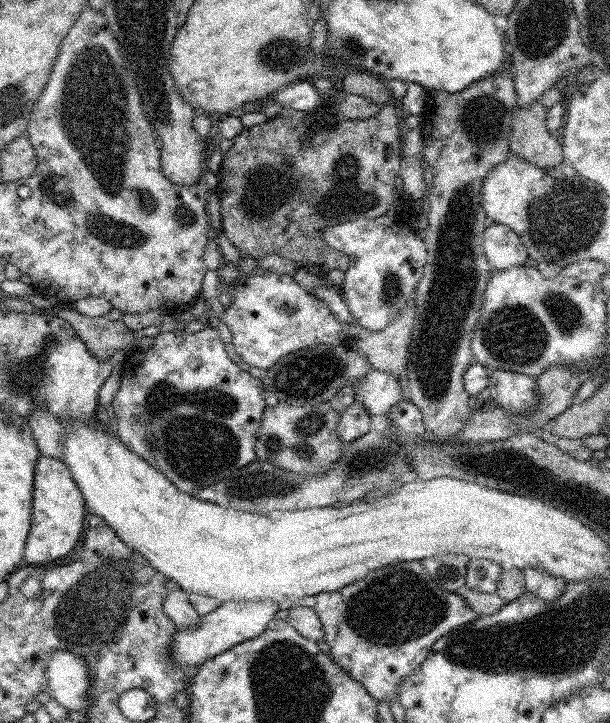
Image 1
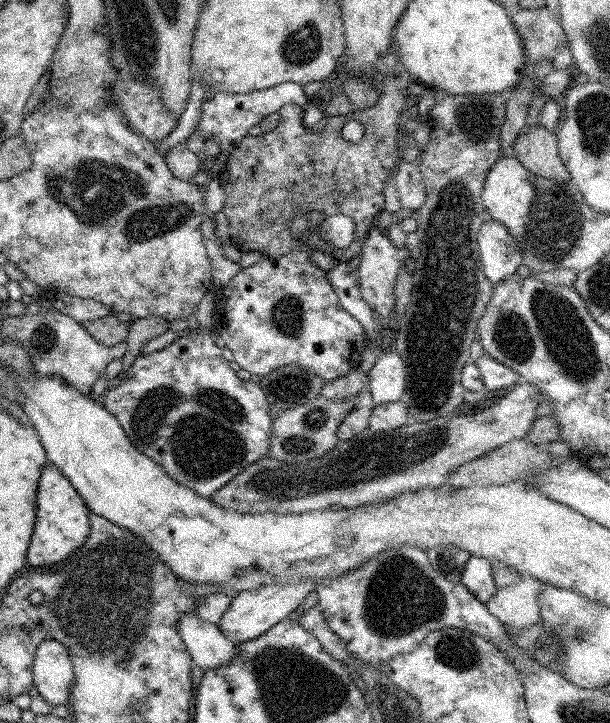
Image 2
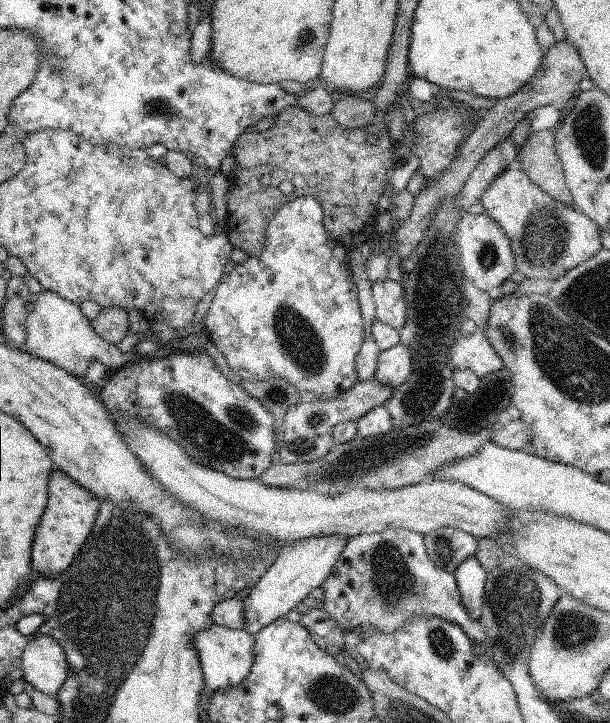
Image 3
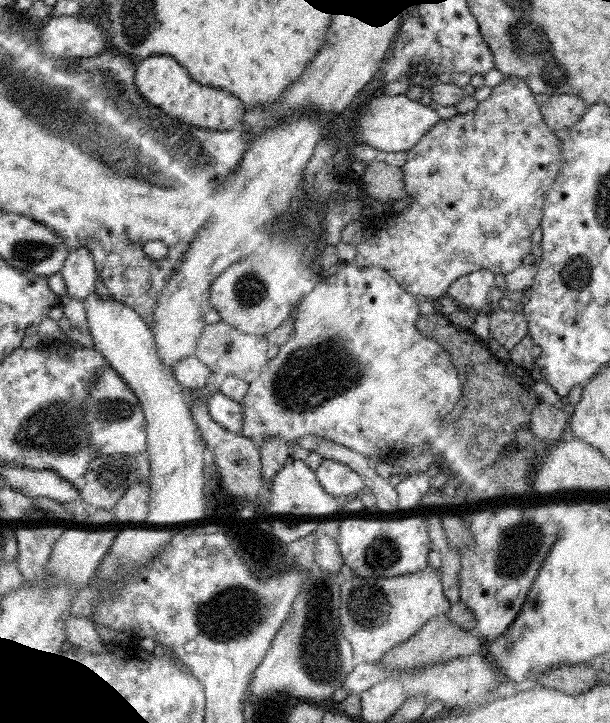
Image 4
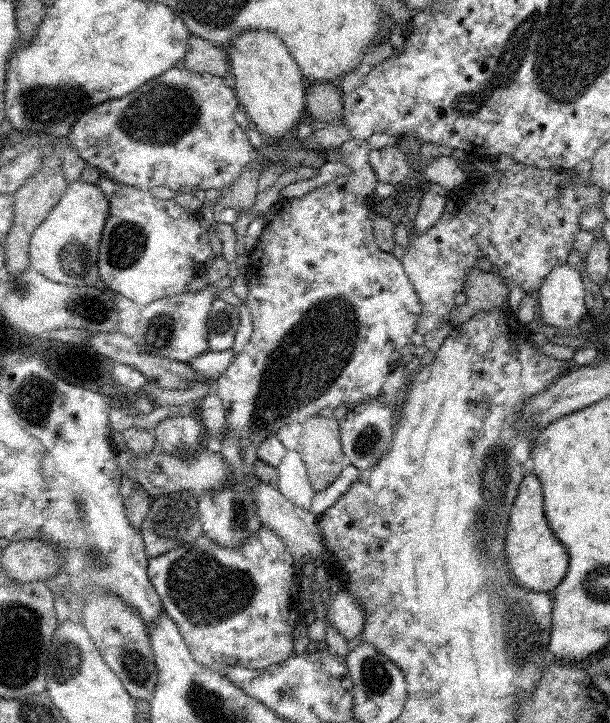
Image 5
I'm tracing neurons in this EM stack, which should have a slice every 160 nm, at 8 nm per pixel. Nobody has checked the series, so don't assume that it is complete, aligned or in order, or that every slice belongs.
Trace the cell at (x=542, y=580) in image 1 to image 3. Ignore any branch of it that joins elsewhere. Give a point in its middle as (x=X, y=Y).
(x=568, y=661)

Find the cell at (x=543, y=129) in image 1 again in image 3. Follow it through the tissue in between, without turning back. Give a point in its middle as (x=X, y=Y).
(x=538, y=158)

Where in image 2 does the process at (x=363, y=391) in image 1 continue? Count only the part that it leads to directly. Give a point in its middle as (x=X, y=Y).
(x=387, y=381)

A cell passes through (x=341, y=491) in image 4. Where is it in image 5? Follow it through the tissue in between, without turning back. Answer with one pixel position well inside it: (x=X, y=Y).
(x=222, y=318)

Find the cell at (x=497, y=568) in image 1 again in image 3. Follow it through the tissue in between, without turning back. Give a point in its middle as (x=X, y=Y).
(x=470, y=577)

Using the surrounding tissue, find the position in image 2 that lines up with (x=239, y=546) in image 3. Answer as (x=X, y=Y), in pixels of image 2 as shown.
(x=239, y=546)

